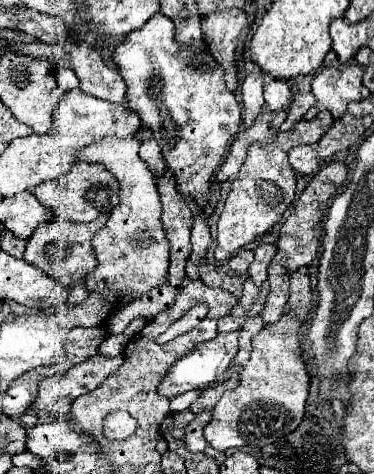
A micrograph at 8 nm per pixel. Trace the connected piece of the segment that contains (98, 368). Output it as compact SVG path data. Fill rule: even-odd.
M96 354L96 356L88 358L86 362L76 364L74 368L70 368L66 374L46 378L46 380L40 384L40 392L38 392L38 398L36 398L36 404L34 404L34 412L46 414L46 416L50 416L50 418L56 418L56 416L62 416L62 414L66 414L66 412L70 412L70 406L72 406L72 402L74 402L78 396L82 396L84 392L90 392L90 390L98 388L108 374L112 374L112 372L116 372L116 370L120 368L122 362L124 362L122 356L110 358L110 356L100 356L100 354Z

